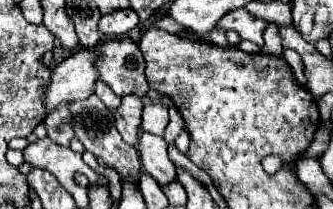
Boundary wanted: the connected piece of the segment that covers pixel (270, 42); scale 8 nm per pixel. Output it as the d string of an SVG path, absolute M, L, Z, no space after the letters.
M268 24L268 30L264 32L264 50L266 54L272 54L276 58L284 58L284 48L282 48L282 40L278 36L278 24Z

